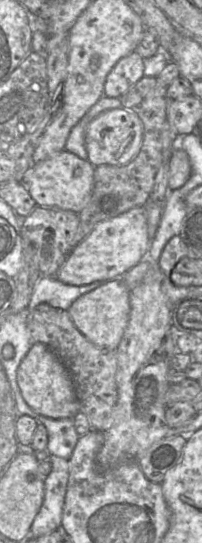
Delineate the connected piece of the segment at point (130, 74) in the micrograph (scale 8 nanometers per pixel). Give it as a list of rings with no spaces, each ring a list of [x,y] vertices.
[[[132,52],[121,58],[108,73],[104,84],[104,95],[119,98],[144,77],[143,58]]]

